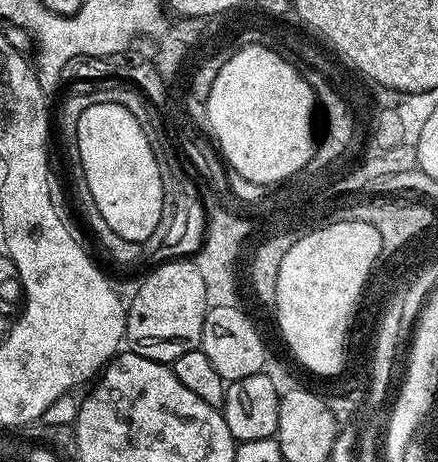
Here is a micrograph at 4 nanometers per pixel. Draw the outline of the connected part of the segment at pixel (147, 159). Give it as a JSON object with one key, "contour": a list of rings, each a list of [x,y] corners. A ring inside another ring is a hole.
{"contour":[[[123,105],[93,107],[81,119],[81,155],[85,155],[85,171],[89,171],[89,187],[93,187],[105,219],[121,235],[145,239],[153,231],[153,223],[157,223],[157,211],[161,211],[163,180],[143,126]]]}

